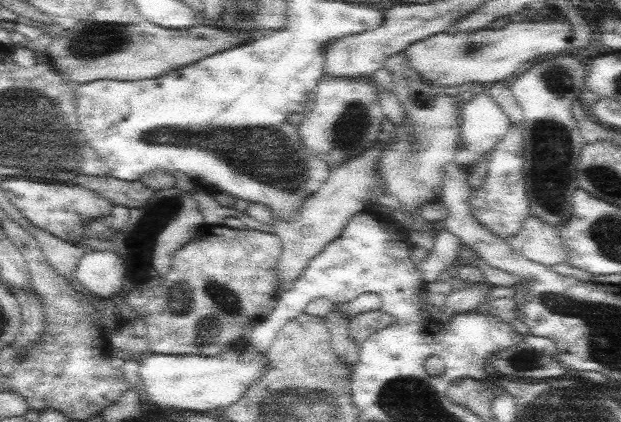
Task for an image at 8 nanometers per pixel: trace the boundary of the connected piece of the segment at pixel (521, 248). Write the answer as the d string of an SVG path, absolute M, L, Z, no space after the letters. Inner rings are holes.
M531 214L518 231L507 241L523 257L551 267L567 263L568 251L559 235L559 230L543 219Z

